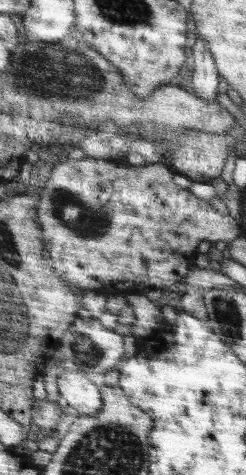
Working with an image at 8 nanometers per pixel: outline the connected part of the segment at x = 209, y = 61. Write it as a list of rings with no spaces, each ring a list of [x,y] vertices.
[[[197,37],[191,55],[193,56],[193,64],[190,66],[191,71],[189,72],[190,91],[207,102],[217,101],[219,75],[217,75],[217,69],[213,65],[213,57],[209,53],[207,43]]]

